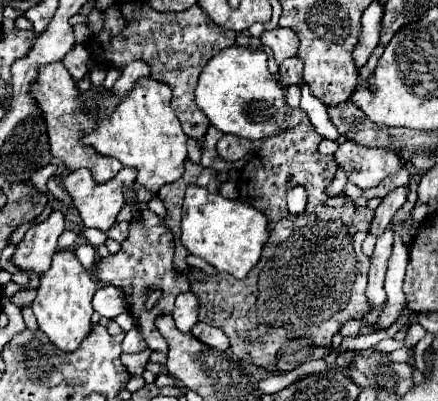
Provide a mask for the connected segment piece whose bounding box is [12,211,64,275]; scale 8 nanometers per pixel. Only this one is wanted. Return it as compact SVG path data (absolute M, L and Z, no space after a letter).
M52 211L50 217L34 225L26 231L24 239L16 247L14 253L14 265L20 271L32 271L32 273L44 273L50 269L52 255L56 253L56 241L64 231L64 215L60 211Z

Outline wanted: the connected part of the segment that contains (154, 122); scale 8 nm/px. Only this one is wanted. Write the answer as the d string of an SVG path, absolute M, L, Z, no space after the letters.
M144 77L136 87L138 89L134 89L110 117L98 119L98 129L84 137L84 143L94 147L100 155L114 157L124 167L136 169L136 183L150 193L158 193L162 185L182 177L184 161L188 159L188 137L170 107L172 91L166 83Z

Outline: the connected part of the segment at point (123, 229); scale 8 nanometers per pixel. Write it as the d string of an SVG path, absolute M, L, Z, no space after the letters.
M114 223L110 231L106 231L106 237L122 243L128 237L128 223Z

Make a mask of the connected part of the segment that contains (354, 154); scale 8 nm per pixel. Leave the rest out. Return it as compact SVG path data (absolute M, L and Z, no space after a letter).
M352 141L342 143L334 153L336 163L360 189L376 187L382 179L396 175L402 161L388 149L366 149Z

